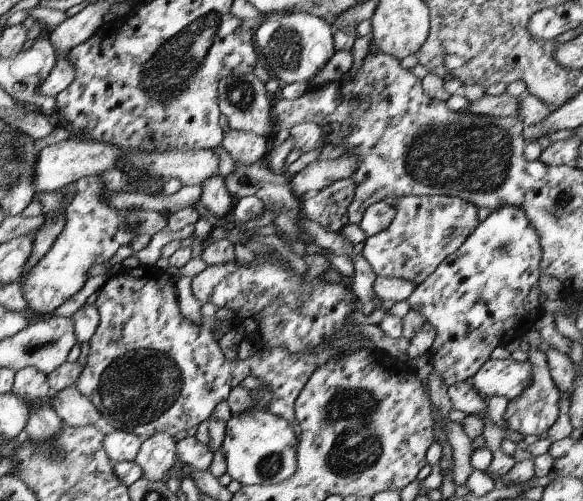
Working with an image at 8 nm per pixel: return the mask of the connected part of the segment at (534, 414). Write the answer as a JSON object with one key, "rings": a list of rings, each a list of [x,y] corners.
{"rings":[[[531,328],[525,338],[523,338],[527,344],[529,344],[529,356],[527,356],[527,362],[531,364],[533,368],[533,374],[531,374],[531,382],[527,388],[523,388],[523,394],[519,394],[517,398],[509,400],[507,402],[507,410],[503,412],[503,420],[507,422],[509,430],[513,432],[519,432],[523,436],[531,436],[533,438],[539,438],[541,434],[549,432],[549,428],[553,428],[553,424],[559,420],[559,398],[561,398],[561,392],[557,390],[557,386],[553,384],[551,380],[551,372],[549,372],[549,366],[547,366],[547,356],[545,352],[539,350],[539,344],[543,342],[537,334],[535,328]]]}

